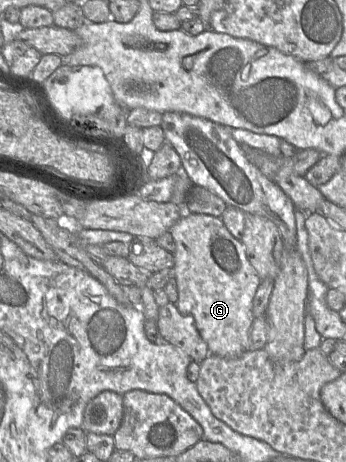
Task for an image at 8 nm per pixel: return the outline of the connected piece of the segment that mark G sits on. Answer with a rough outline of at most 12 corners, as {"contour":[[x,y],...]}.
{"contour":[[221,217],[169,232],[179,312],[211,354],[250,350],[261,279]]}

